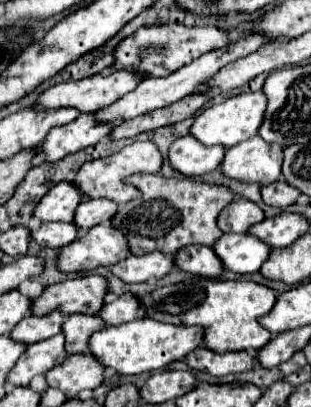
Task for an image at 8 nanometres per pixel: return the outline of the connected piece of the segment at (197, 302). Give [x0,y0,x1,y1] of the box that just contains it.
[143,276,277,353]

